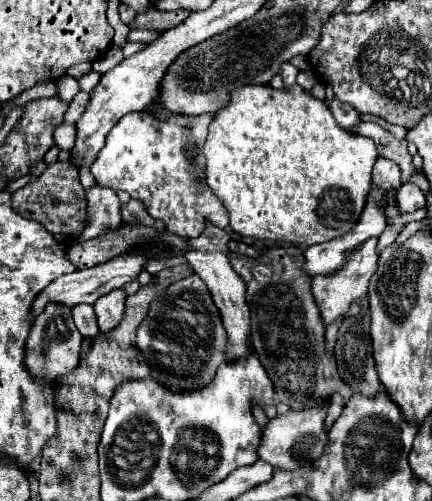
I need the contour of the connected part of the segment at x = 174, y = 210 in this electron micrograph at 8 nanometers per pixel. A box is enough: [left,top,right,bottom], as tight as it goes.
[90,111,226,239]

